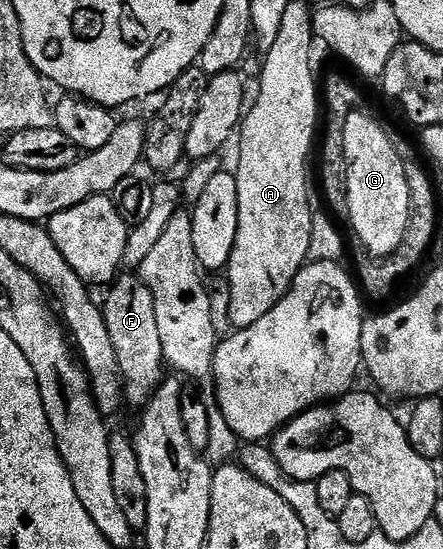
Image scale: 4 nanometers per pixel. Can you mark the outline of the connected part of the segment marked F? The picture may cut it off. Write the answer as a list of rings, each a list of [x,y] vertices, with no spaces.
[[[134,273],[119,274],[109,284],[106,303],[101,304],[106,319],[108,334],[112,339],[116,358],[119,361],[120,373],[125,383],[125,402],[145,408],[158,387],[164,382],[164,345],[160,345],[160,325],[156,325],[156,305],[152,293],[146,284]]]

